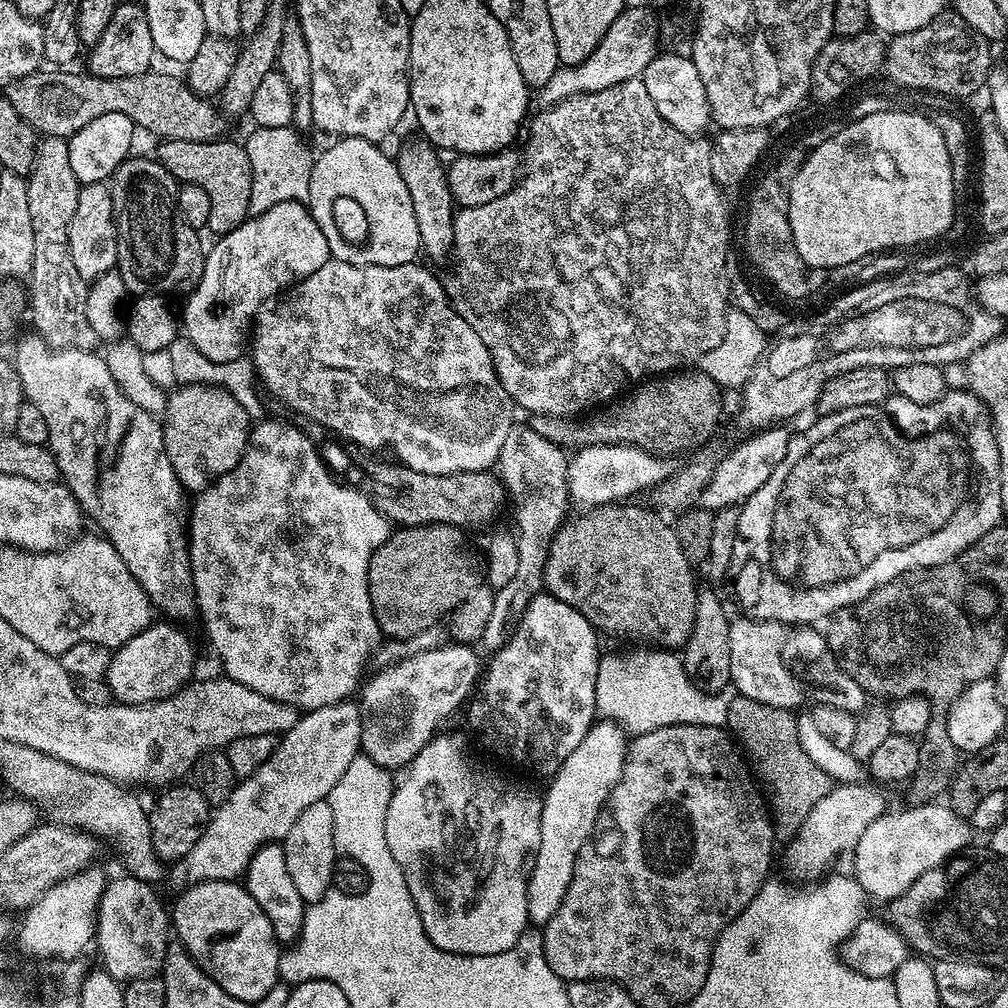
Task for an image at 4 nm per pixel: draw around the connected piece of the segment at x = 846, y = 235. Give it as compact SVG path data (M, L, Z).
M881 110L872 112L868 116L856 116L853 124L837 127L836 132L826 142L809 151L808 157L802 162L794 182L790 186L790 230L794 238L794 246L798 254L808 263L809 268L822 268L825 270L844 270L849 266L864 260L867 256L887 253L889 250L911 250L915 244L924 244L927 240L936 240L943 232L952 228L956 219L955 180L951 176L951 160L946 152L946 142L942 138L942 130L934 126L934 122L927 115L920 112L892 112Z

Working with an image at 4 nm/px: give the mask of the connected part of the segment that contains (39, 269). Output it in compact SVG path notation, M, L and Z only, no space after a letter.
M44 136L37 143L36 157L26 179L30 222L34 222L34 262L32 273L26 277L26 284L30 297L30 321L36 327L33 328L35 335L41 336L49 348L93 351L98 339L86 316L90 284L82 278L82 274L78 274L68 245L70 218L74 218L82 185L78 178L74 178L65 137Z

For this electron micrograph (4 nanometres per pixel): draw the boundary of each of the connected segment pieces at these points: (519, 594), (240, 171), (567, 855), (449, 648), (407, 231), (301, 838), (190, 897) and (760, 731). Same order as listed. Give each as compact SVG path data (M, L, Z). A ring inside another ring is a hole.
M514 422L509 429L509 433L506 434L505 441L502 442L502 449L499 451L499 458L496 463L496 472L497 475L500 477L501 483L504 485L505 489L512 495L515 496L514 498L514 520L516 522L516 526L518 530L515 531L515 538L516 538L516 545L518 546L518 565L517 565L517 573L514 575L512 581L509 581L508 585L502 586L495 591L495 598L494 598L494 609L493 613L490 614L489 621L486 622L486 628L483 631L483 638L480 641L481 647L485 647L487 653L496 652L498 649L501 648L502 645L508 640L508 637L511 635L512 625L520 618L521 614L525 612L526 606L533 600L536 595L541 593L543 589L543 579L544 579L544 568L546 558L548 557L549 546L552 545L552 540L560 528L560 525L564 523L567 519L569 510L570 510L570 501L568 499L568 462L569 462L569 455L565 449L558 447L556 443L552 443L547 441L546 438L542 437L542 434L538 434L536 430L532 428L529 423L524 422L524 424L520 424L520 422Z
M221 138L206 142L185 140L160 140L158 163L180 184L197 184L206 190L210 198L210 222L207 226L213 237L224 236L230 230L242 226L250 216L251 168L243 143Z
M601 719L592 725L586 738L582 738L582 742L578 742L574 754L570 754L570 758L566 758L566 762L562 762L562 766L551 777L552 785L549 786L548 793L543 793L542 796L544 802L542 834L538 846L534 849L534 855L530 860L530 871L527 873L526 906L528 907L528 919L533 925L546 925L550 922L550 918L554 918L554 914L558 914L558 906L562 906L562 898L566 898L566 890L570 886L570 878L574 874L574 862L584 843L595 832L596 821L605 811L608 795L612 793L614 786L624 773L624 756L628 753L628 746L629 741L626 739L624 729L610 720Z
M448 642L426 652L415 652L397 664L381 667L380 673L363 685L361 696L358 696L363 755L389 770L407 769L422 746L429 744L441 731L440 723L451 712L458 711L460 703L462 708L473 695L482 676L482 660L480 664L474 649L466 644Z
M337 139L311 163L309 198L306 204L313 213L324 214L319 217L320 227L329 240L328 245L333 257L343 258L351 264L374 266L411 264L417 259L421 246L418 221L414 219L414 202L410 202L406 182L402 182L402 174L395 159L387 151L383 151L381 156L360 156L360 152L348 152L348 144ZM350 198L360 200L360 204L364 204L364 212L368 212L368 217L363 223L372 227L372 245L361 252L353 244L345 245L343 242L332 240L332 219L327 215L333 211L332 200L346 202Z
M327 800L314 802L314 806L306 806L306 810L298 814L298 822L290 826L282 841L282 847L291 881L294 882L295 889L305 905L323 900L325 894L333 887L332 872L338 859L334 842L334 814Z
M215 880L194 884L179 893L176 905L170 908L170 928L175 939L194 958L194 962L211 980L218 982L226 994L255 1006L280 980L282 944L276 939L270 919L243 883L234 880Z
M739 694L733 695L728 702L727 729L737 738L745 755L749 757L757 779L762 784L764 781L772 828L780 842L787 842L796 836L801 823L817 804L814 798L820 801L834 786L831 777L802 749L796 717L789 708L766 706L765 703L755 702Z

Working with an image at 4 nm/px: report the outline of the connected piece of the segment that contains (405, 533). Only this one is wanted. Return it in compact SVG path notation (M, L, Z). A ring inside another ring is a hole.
M423 524L413 528L400 526L386 542L382 542L382 546L378 546L378 550L374 550L368 564L370 606L381 633L388 640L409 640L422 634L422 630L437 627L454 609L462 606L476 588L481 587L482 560L468 545L464 532L463 527L454 524Z

